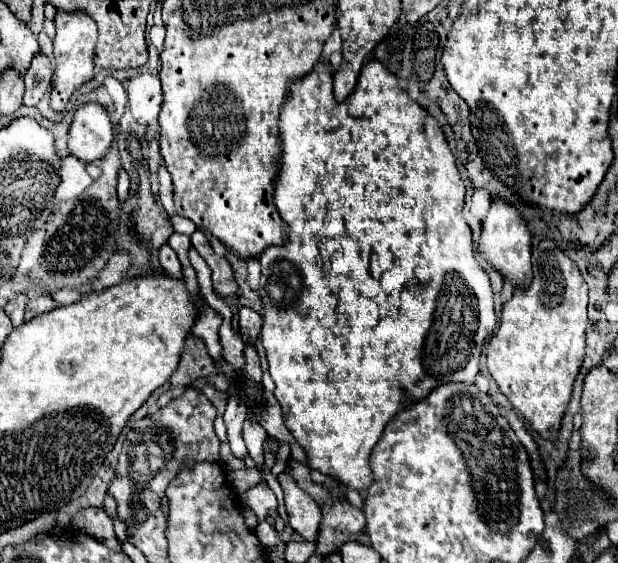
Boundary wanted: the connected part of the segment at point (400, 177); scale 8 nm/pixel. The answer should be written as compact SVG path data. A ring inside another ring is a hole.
M371 60L369 63L365 63L360 71L357 87L355 91L343 101L343 103L337 103L335 97L333 97L333 89L331 89L331 73L327 71L327 67L323 63L317 63L313 67L313 71L303 77L301 81L295 81L295 85L291 85L291 97L285 101L285 107L281 111L281 119L279 119L279 139L281 139L281 157L279 157L279 173L277 173L277 183L275 183L275 205L277 205L277 211L279 215L283 217L283 221L289 225L291 233L289 233L289 241L279 245L279 247L269 247L267 251L263 251L263 255L259 257L261 261L261 289L259 289L259 295L261 295L261 303L263 303L263 329L261 329L261 345L265 347L267 351L267 361L269 361L269 373L273 377L273 383L275 383L275 397L281 405L281 411L283 411L283 423L285 427L289 429L289 433L293 435L293 439L305 449L307 453L307 465L323 475L329 475L329 477L335 477L339 479L339 483L343 483L345 487L351 487L351 489L357 489L357 491L367 491L371 481L373 481L373 471L369 467L369 455L371 455L371 449L375 447L375 443L381 439L383 435L383 427L387 425L387 421L399 413L401 409L405 409L407 405L411 405L411 401L421 401L425 399L437 385L441 383L451 383L451 381L459 381L459 383L473 383L475 381L475 375L479 371L479 357L481 357L481 349L485 345L485 341L489 339L489 335L493 333L495 329L495 311L493 311L493 293L491 293L491 285L489 285L489 277L487 273L481 269L481 265L477 263L475 259L475 253L473 253L473 233L469 229L469 225L465 223L463 219L463 197L465 197L465 185L463 185L463 179L461 179L461 173L455 165L455 157L445 141L445 135L439 127L439 123L425 111L421 109L405 91L401 91L397 87L397 77L391 75L381 63L377 60ZM285 261L285 263L291 263L295 267L295 277L297 281L295 283L285 283L285 281L279 281L279 273L277 273L277 265Z

